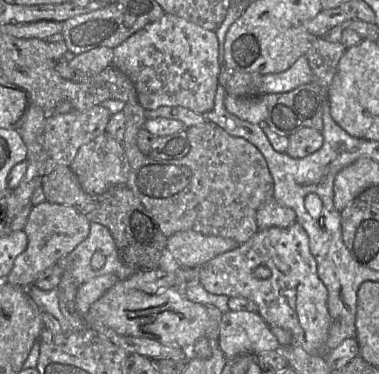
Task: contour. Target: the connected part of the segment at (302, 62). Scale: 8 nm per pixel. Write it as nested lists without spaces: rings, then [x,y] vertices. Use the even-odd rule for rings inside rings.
[[[305,55],[284,72],[263,75],[263,94],[289,92],[313,80],[313,72]]]

